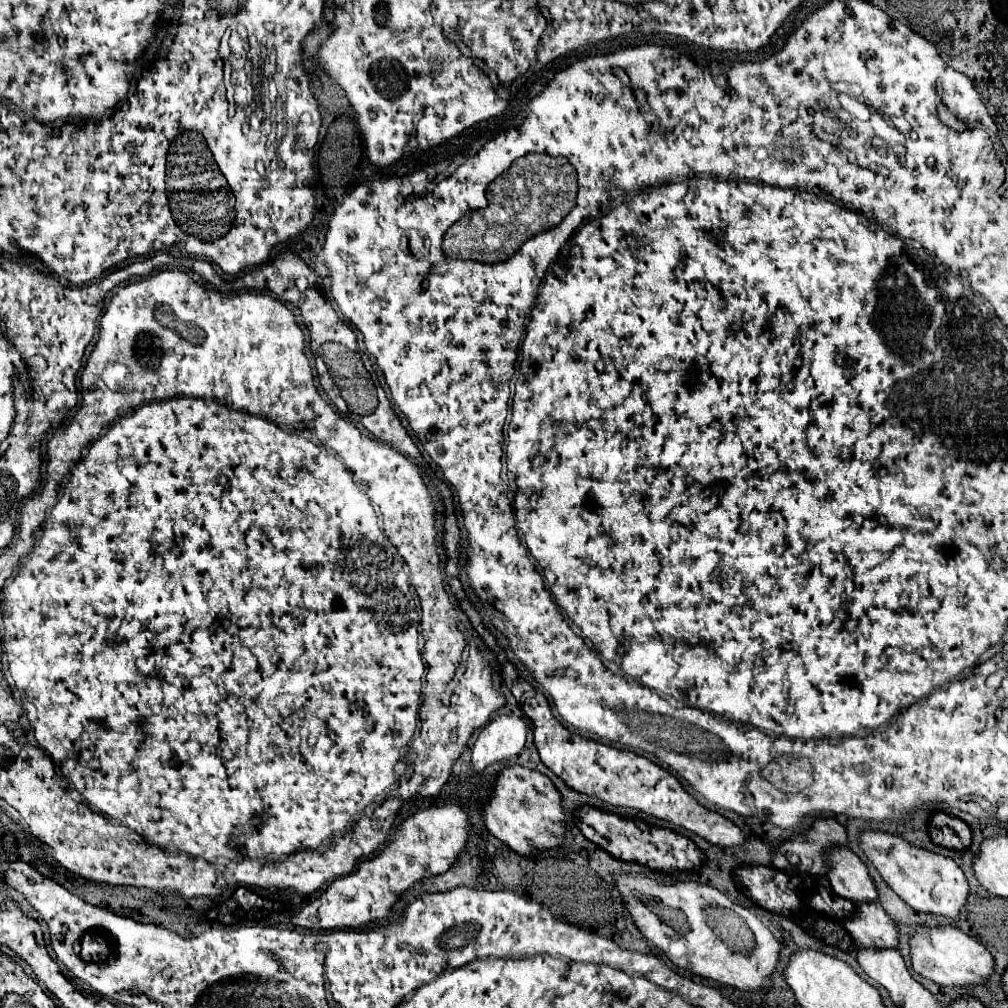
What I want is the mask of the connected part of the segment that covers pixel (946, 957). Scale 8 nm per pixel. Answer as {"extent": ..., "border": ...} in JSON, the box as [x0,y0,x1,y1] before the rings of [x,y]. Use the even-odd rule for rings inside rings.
{"extent":[910,926,994,988],"border":[[[956,926],[918,928],[918,932],[910,938],[910,954],[912,954],[912,968],[920,976],[938,984],[940,988],[984,986],[986,980],[994,974],[994,960],[990,952]]]}

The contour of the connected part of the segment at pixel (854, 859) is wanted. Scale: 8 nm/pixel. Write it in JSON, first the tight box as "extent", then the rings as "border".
{"extent":[828,848,878,902],"border":[[[834,848],[830,862],[828,880],[838,896],[852,902],[878,902],[876,884],[866,864],[850,848]]]}

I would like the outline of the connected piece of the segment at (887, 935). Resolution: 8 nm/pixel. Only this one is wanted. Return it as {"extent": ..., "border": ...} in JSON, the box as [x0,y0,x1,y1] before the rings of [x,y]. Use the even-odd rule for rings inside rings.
{"extent":[844,904,898,948],"border":[[[860,904],[858,916],[846,920],[844,928],[850,932],[854,942],[864,948],[898,948],[896,924],[888,920],[888,914],[880,908],[880,904]]]}

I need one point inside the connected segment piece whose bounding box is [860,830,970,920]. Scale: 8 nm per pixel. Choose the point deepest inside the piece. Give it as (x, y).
(933, 884)

